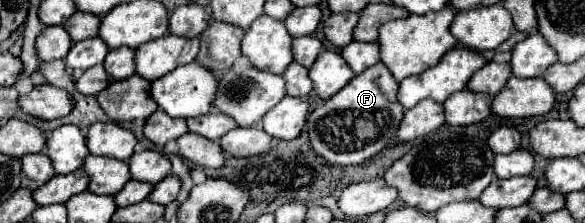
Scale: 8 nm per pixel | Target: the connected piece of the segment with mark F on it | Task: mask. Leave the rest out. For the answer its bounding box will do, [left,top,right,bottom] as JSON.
[307,62,405,166]

